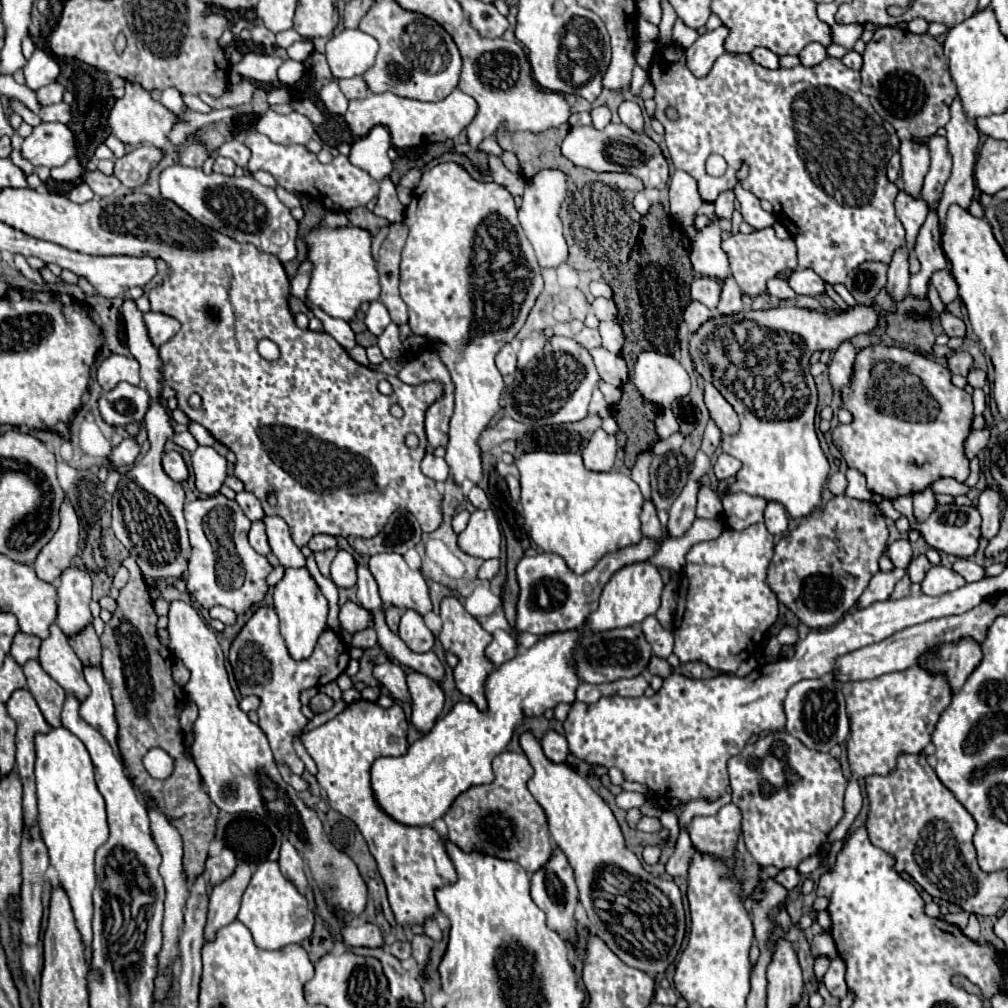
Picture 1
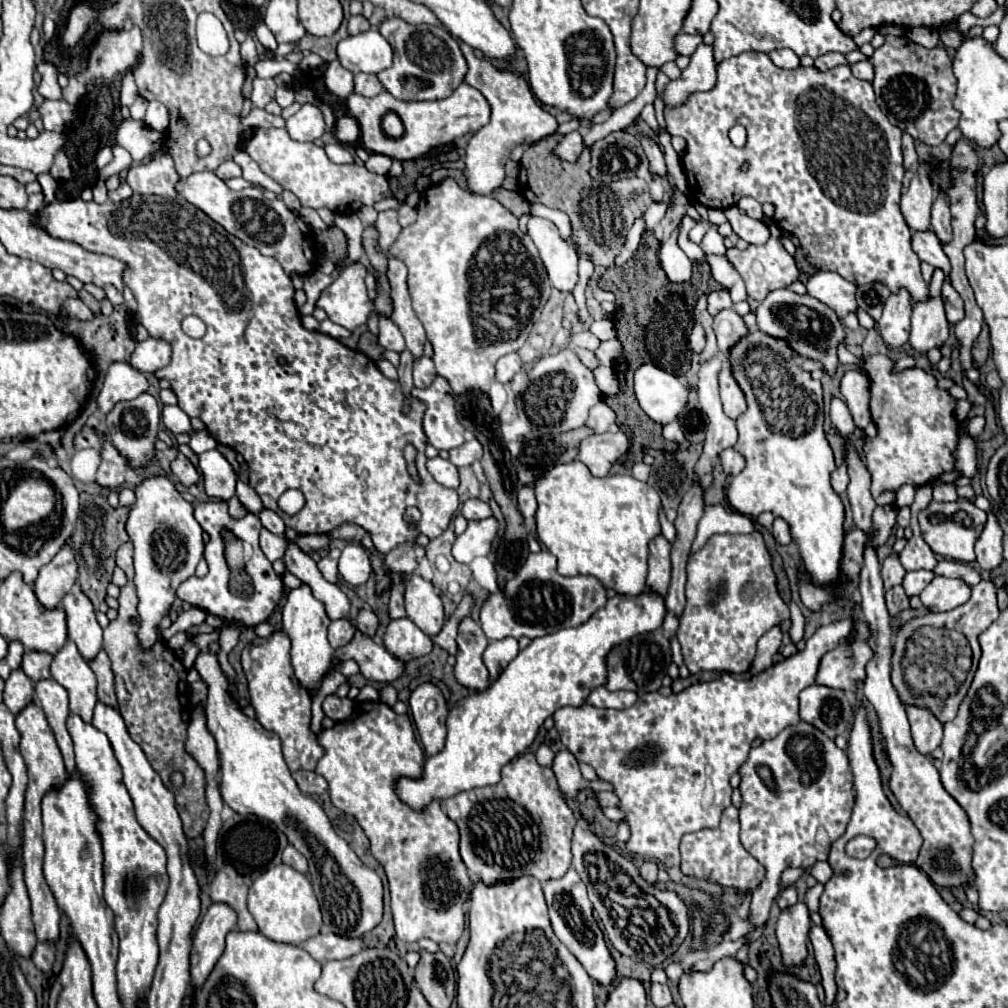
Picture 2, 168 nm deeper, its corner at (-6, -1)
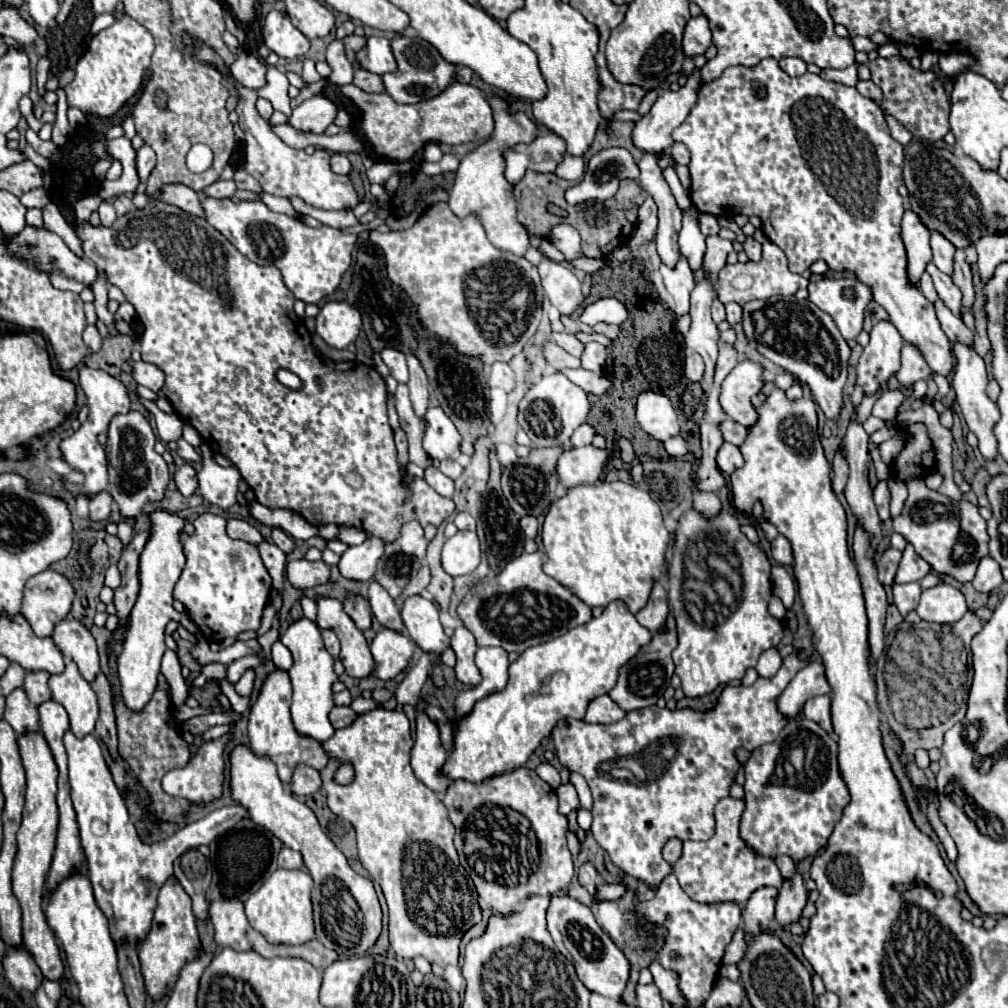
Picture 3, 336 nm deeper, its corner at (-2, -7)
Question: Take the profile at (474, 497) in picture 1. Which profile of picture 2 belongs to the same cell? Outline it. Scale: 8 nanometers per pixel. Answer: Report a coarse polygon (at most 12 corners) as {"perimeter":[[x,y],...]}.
{"perimeter":[[468,499],[462,505],[466,519],[486,519],[492,509],[482,499]]}

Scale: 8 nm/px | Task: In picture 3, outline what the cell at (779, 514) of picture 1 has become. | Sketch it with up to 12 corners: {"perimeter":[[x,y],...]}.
{"perimeter":[[782,535],[772,541],[772,557],[776,563],[792,565],[790,541]]}

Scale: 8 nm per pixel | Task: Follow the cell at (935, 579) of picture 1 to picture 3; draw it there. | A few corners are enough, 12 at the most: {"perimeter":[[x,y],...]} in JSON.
{"perimeter":[[948,583],[926,589],[916,609],[924,621],[956,623],[968,607]]}

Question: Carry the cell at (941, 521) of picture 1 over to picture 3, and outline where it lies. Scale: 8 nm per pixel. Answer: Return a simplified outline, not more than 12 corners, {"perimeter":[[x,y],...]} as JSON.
{"perimeter":[[908,477],[894,531],[938,575],[972,581],[988,555],[970,501]]}

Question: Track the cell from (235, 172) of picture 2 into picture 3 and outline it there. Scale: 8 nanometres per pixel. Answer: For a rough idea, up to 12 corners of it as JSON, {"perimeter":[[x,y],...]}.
{"perimeter":[[216,181],[202,193],[214,199],[230,199],[236,193],[234,181]]}

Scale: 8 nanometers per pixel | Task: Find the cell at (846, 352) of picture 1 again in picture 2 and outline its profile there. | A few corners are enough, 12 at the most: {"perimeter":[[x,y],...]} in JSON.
{"perimeter":[[858,367],[840,379],[840,393],[854,423],[872,421],[870,381]]}

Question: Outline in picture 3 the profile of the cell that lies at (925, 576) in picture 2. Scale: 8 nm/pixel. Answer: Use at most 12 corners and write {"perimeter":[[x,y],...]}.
{"perimeter":[[920,583],[894,585],[894,605],[906,617],[918,607]]}

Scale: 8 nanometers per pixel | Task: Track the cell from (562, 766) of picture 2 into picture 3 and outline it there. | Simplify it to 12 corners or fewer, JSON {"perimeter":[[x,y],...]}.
{"perimeter":[[572,783],[556,789],[562,815],[580,807],[576,789]]}

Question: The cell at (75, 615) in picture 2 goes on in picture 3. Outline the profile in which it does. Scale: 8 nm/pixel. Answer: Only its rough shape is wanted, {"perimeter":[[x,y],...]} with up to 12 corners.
{"perimeter":[[74,617],[56,625],[52,639],[92,683],[100,673],[96,641]]}

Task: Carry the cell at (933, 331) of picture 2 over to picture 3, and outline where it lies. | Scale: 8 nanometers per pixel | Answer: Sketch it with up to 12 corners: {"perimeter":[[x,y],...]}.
{"perimeter":[[912,345],[902,347],[896,377],[904,389],[930,377],[930,367]]}

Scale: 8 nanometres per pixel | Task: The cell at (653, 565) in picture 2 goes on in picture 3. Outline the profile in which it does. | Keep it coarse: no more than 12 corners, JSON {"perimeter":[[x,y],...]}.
{"perimeter":[[656,583],[636,619],[650,633],[666,631],[666,589]]}

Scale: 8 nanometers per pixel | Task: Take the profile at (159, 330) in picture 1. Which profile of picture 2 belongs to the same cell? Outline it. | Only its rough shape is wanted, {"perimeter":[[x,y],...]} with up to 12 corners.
{"perimeter":[[148,337],[136,345],[130,365],[154,373],[170,363],[166,339]]}

